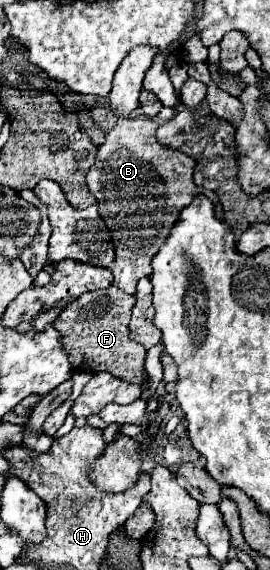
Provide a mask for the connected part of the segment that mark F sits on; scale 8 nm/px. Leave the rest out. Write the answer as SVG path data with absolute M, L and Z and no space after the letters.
M108 286L104 290L82 294L54 320L54 328L62 334L64 350L76 372L110 372L132 384L142 384L146 350L128 336L134 302L136 298L124 294L118 286Z

